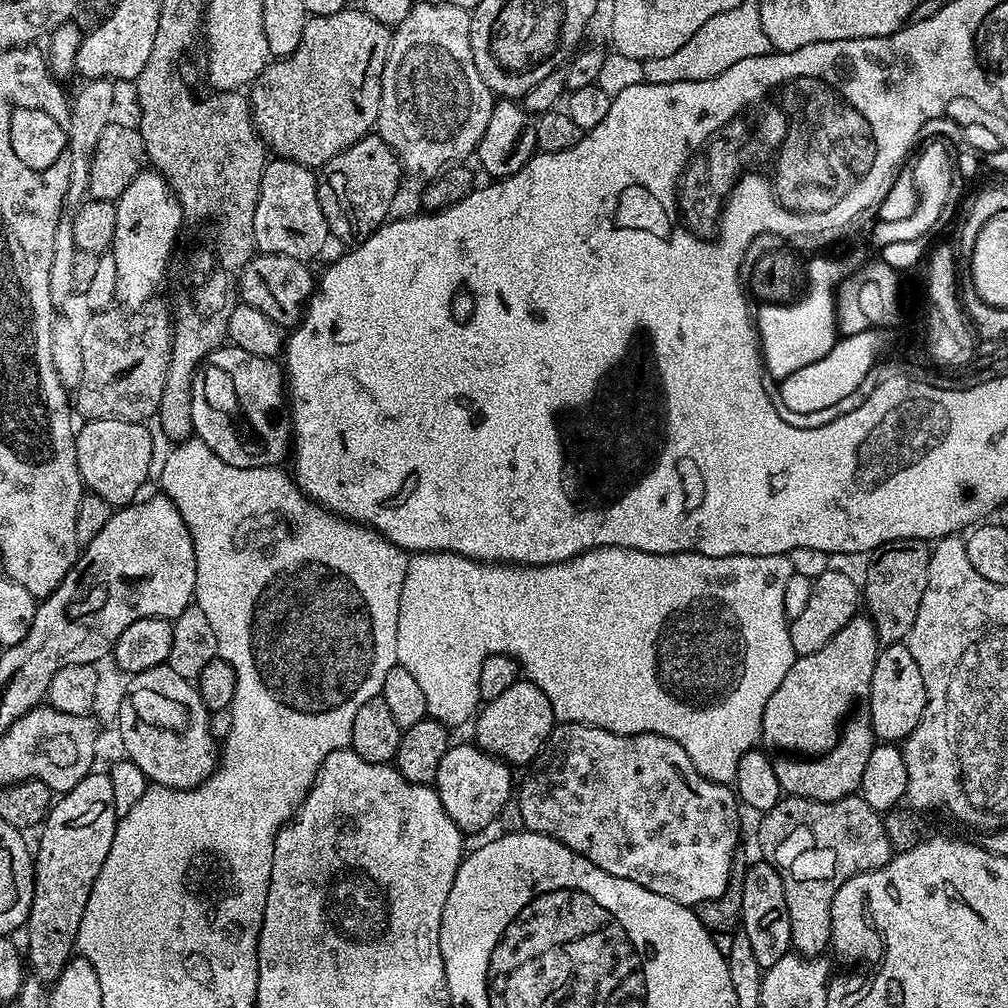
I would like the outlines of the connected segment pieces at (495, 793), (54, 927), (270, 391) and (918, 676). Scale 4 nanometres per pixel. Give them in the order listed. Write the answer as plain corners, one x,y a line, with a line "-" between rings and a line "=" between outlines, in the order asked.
453,743
446,750
446,754
442,754
434,787
442,806
446,806
446,814
450,814
450,818
460,827
461,832
471,834
482,831
487,824
495,825
499,821
500,812
514,796
512,772
513,769
504,761
483,752
475,743
=
89,772
69,792
63,793
48,809
40,832
40,845
34,848
34,871
36,885
32,895
32,908
28,911
26,933
28,932
28,952
26,948
26,964
45,986
51,985
68,965
74,955
78,926
82,926
82,918
86,910
86,902
90,898
90,890
98,878
98,870
102,870
102,862
106,862
106,854
110,854
110,842
114,842
114,830
117,822
114,806
114,786
110,786
108,773
=
226,344
215,349
208,355
202,368
202,375
200,383
202,382
202,398
196,394
192,397
191,404
191,418
193,433
197,436
197,439
206,442
206,446
214,450
218,454
218,458
222,458
224,462
230,464
230,466
238,466
239,469
256,469
266,467
277,467
281,465
289,457
292,448
292,435
291,425
289,421
284,417
282,418
282,410
286,408
286,378
284,375
283,367
275,359
262,358
260,355
249,354
246,350
234,347
231,344
=
907,643
881,647
874,666
874,678
870,682
870,722
872,735
880,742
903,742
918,726
928,705
926,682
922,682
922,670
914,662

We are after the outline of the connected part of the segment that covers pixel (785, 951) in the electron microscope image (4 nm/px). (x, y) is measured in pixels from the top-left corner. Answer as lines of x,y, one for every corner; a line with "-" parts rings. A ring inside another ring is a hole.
749,863
744,869
740,928
742,933
750,938
751,949
758,966
766,970
774,966
774,962
789,955
793,947
790,934
790,910
786,910
786,890
782,886
782,878
773,864
759,863

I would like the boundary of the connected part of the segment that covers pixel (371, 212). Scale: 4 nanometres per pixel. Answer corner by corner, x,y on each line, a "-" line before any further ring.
378,134
363,136
354,146
342,150
324,167
319,169
316,185
318,186
318,202
322,206
322,214
328,223
328,231
344,243
344,246
355,246
364,241
368,236
373,236
380,225
389,219
388,211
396,200
396,191
400,188
400,176
402,169
400,159
394,154
394,150

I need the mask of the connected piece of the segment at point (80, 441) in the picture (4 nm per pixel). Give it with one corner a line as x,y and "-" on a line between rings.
84,420
76,432
76,465
80,481
91,495
106,498
113,506
127,506
141,495
140,487
148,480
152,468
152,432
144,422
121,420

